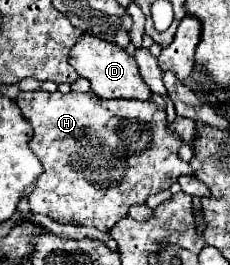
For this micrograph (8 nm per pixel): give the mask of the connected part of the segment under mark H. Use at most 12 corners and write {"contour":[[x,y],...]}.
{"contour":[[24,93],[30,211],[112,229],[190,167],[154,101]]}

